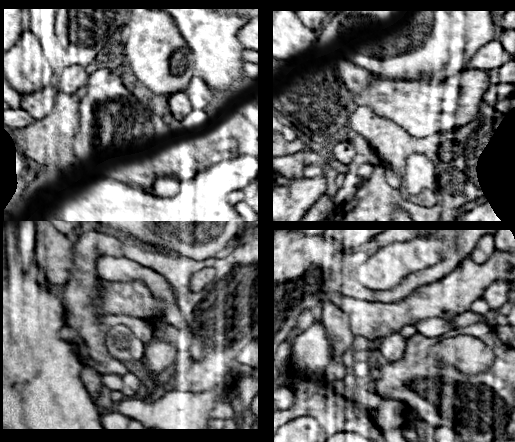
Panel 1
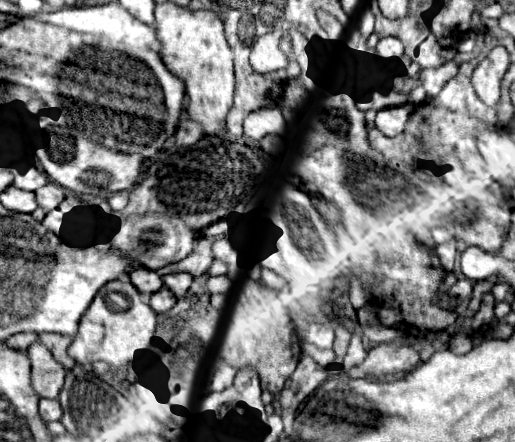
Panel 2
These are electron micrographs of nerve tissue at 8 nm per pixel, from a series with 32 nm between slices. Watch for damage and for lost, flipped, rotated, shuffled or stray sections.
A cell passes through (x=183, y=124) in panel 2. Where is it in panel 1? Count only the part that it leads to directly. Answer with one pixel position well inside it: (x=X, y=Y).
(x=355, y=79)

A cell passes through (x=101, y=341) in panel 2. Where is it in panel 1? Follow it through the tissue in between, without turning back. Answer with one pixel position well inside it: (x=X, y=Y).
(x=156, y=53)

